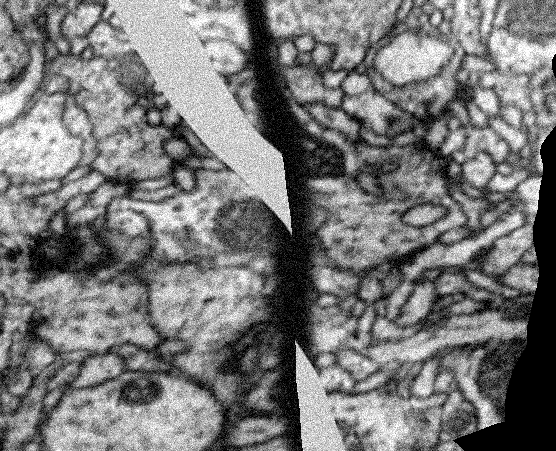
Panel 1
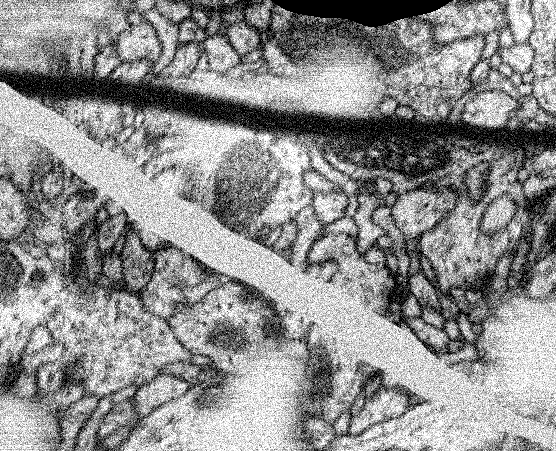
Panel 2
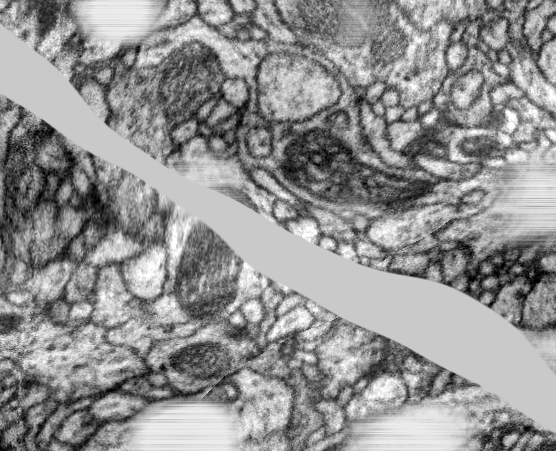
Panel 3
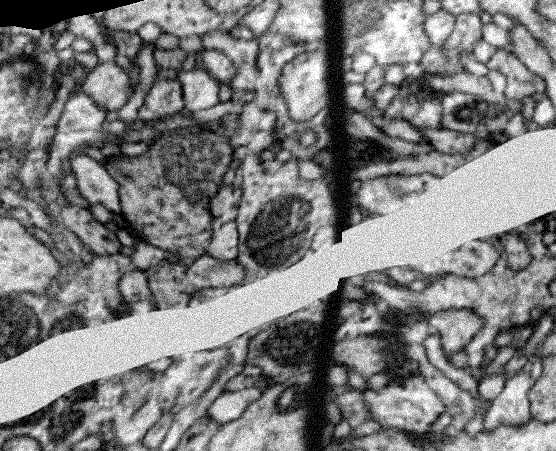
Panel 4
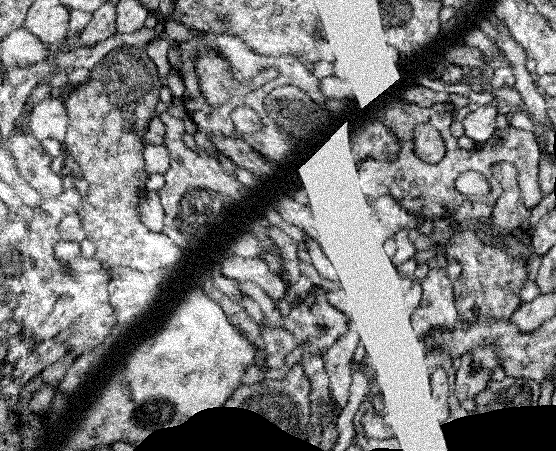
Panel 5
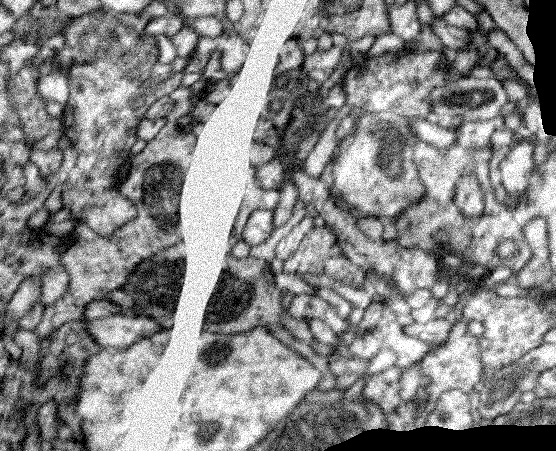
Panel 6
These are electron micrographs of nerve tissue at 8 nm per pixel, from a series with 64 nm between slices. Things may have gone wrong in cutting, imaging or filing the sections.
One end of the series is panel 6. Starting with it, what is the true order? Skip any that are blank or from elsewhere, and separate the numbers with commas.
6, 5, 4, 3, 2, 1

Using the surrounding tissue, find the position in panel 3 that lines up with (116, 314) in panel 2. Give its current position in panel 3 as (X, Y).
(81, 345)

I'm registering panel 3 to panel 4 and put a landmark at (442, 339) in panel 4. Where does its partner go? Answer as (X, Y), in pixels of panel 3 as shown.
(443, 268)

